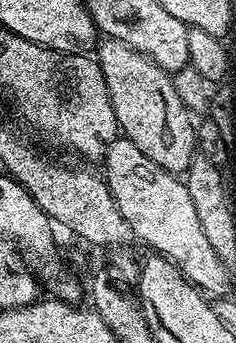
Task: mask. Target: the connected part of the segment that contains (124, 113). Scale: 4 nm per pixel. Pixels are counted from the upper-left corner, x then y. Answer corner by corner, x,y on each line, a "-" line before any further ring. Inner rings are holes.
112,39
96,46
95,60
103,71
112,110
122,136
134,143
153,163
169,173
184,174
197,151
195,123
175,92
173,78
150,57

